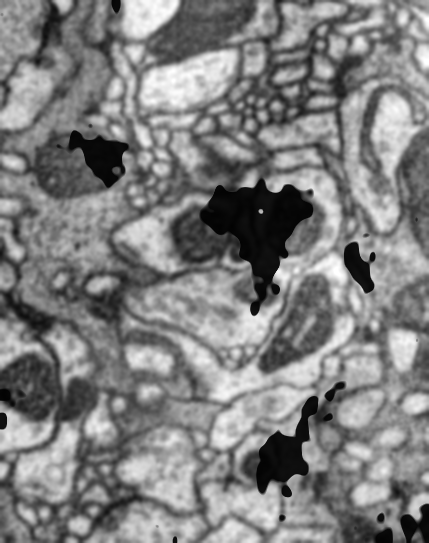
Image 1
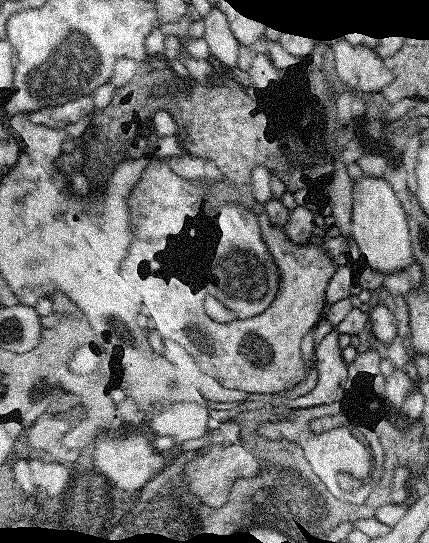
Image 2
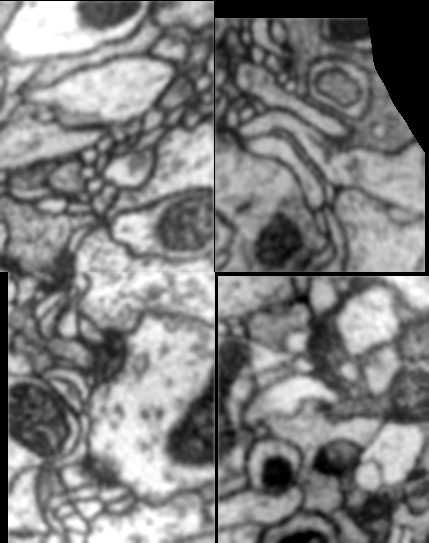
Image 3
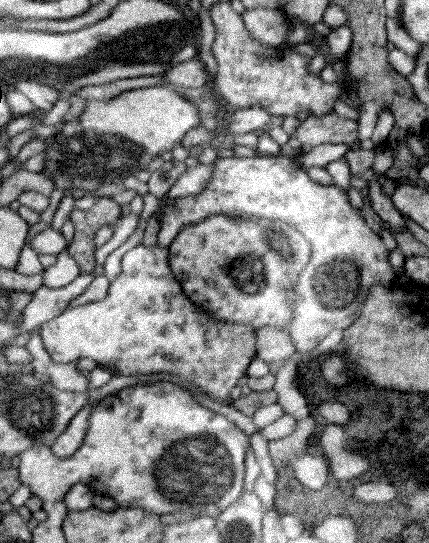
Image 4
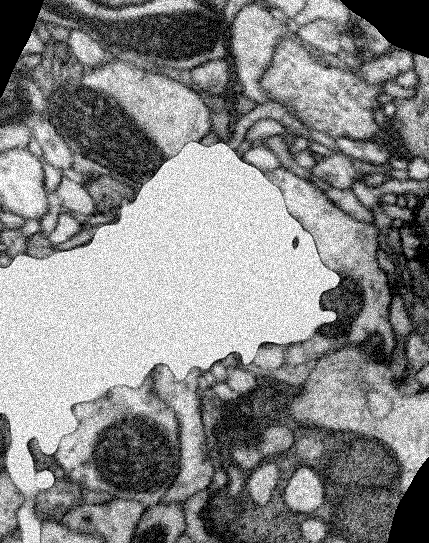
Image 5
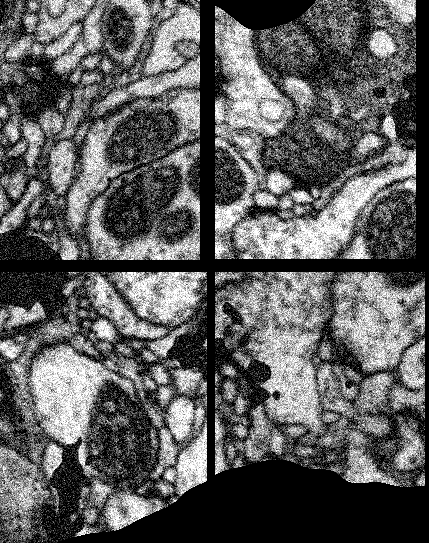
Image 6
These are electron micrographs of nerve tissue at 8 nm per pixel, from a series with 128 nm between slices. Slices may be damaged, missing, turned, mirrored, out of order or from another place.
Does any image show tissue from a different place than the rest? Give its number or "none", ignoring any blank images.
none

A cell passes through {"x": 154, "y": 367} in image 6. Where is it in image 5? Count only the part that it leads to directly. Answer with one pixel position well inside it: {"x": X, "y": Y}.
{"x": 104, "y": 219}

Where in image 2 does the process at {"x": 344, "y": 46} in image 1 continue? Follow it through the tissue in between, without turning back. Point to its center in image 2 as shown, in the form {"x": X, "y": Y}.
{"x": 395, "y": 389}

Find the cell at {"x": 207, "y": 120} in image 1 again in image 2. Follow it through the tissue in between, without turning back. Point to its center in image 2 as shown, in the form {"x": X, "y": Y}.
{"x": 338, "y": 248}

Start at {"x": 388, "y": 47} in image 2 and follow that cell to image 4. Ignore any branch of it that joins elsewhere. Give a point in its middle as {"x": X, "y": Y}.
{"x": 45, "y": 98}

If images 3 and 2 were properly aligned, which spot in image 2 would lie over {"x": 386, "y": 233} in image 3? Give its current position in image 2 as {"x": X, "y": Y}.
{"x": 219, "y": 480}

